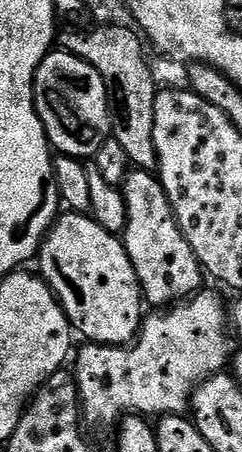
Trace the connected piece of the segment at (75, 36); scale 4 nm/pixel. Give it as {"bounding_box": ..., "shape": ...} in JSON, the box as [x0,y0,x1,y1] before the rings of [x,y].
{"bounding_box":[57,25,159,172],"shape":[[[127,25],[89,27],[88,31],[67,31],[64,35],[62,32],[57,39],[58,46],[93,65],[93,69],[101,73],[111,114],[111,138],[125,149],[125,156],[132,168],[154,172],[159,166],[153,141],[153,105],[157,86],[149,59],[143,56],[144,40]]]}

